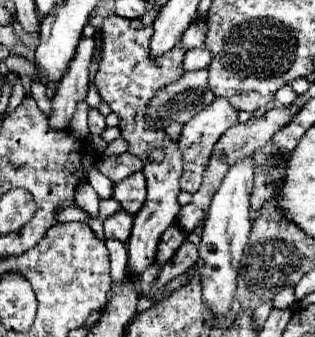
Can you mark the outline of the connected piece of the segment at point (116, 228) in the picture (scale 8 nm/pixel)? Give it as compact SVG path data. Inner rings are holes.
M124 210L122 212L116 212L110 218L106 218L106 222L104 222L104 236L106 236L106 240L128 242L132 220L134 218L128 212L124 212Z

